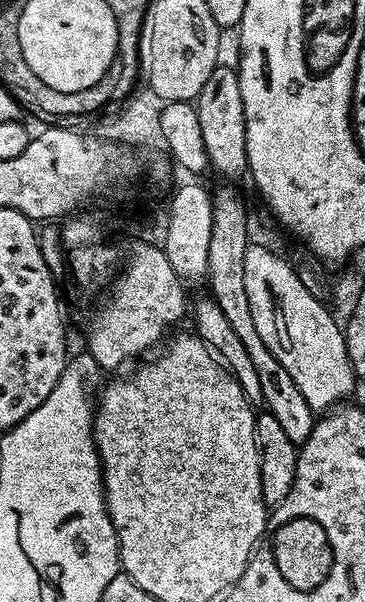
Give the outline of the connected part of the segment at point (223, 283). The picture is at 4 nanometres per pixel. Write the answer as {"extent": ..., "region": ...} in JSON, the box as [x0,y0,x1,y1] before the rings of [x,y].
{"extent":[206,184,315,446],"region":[[[225,184],[222,188],[213,188],[211,206],[211,242],[208,243],[206,277],[209,288],[208,295],[223,310],[227,323],[235,329],[235,335],[243,342],[251,363],[255,365],[255,375],[259,378],[259,390],[263,390],[263,404],[268,412],[275,414],[279,426],[283,426],[287,438],[298,446],[311,438],[311,430],[315,423],[315,413],[310,397],[299,391],[291,374],[283,370],[279,358],[259,338],[259,330],[255,330],[255,318],[251,318],[251,305],[247,299],[247,285],[243,279],[243,258],[247,258],[247,250],[251,243],[249,237],[249,212],[245,209],[245,200],[232,188]]]}

